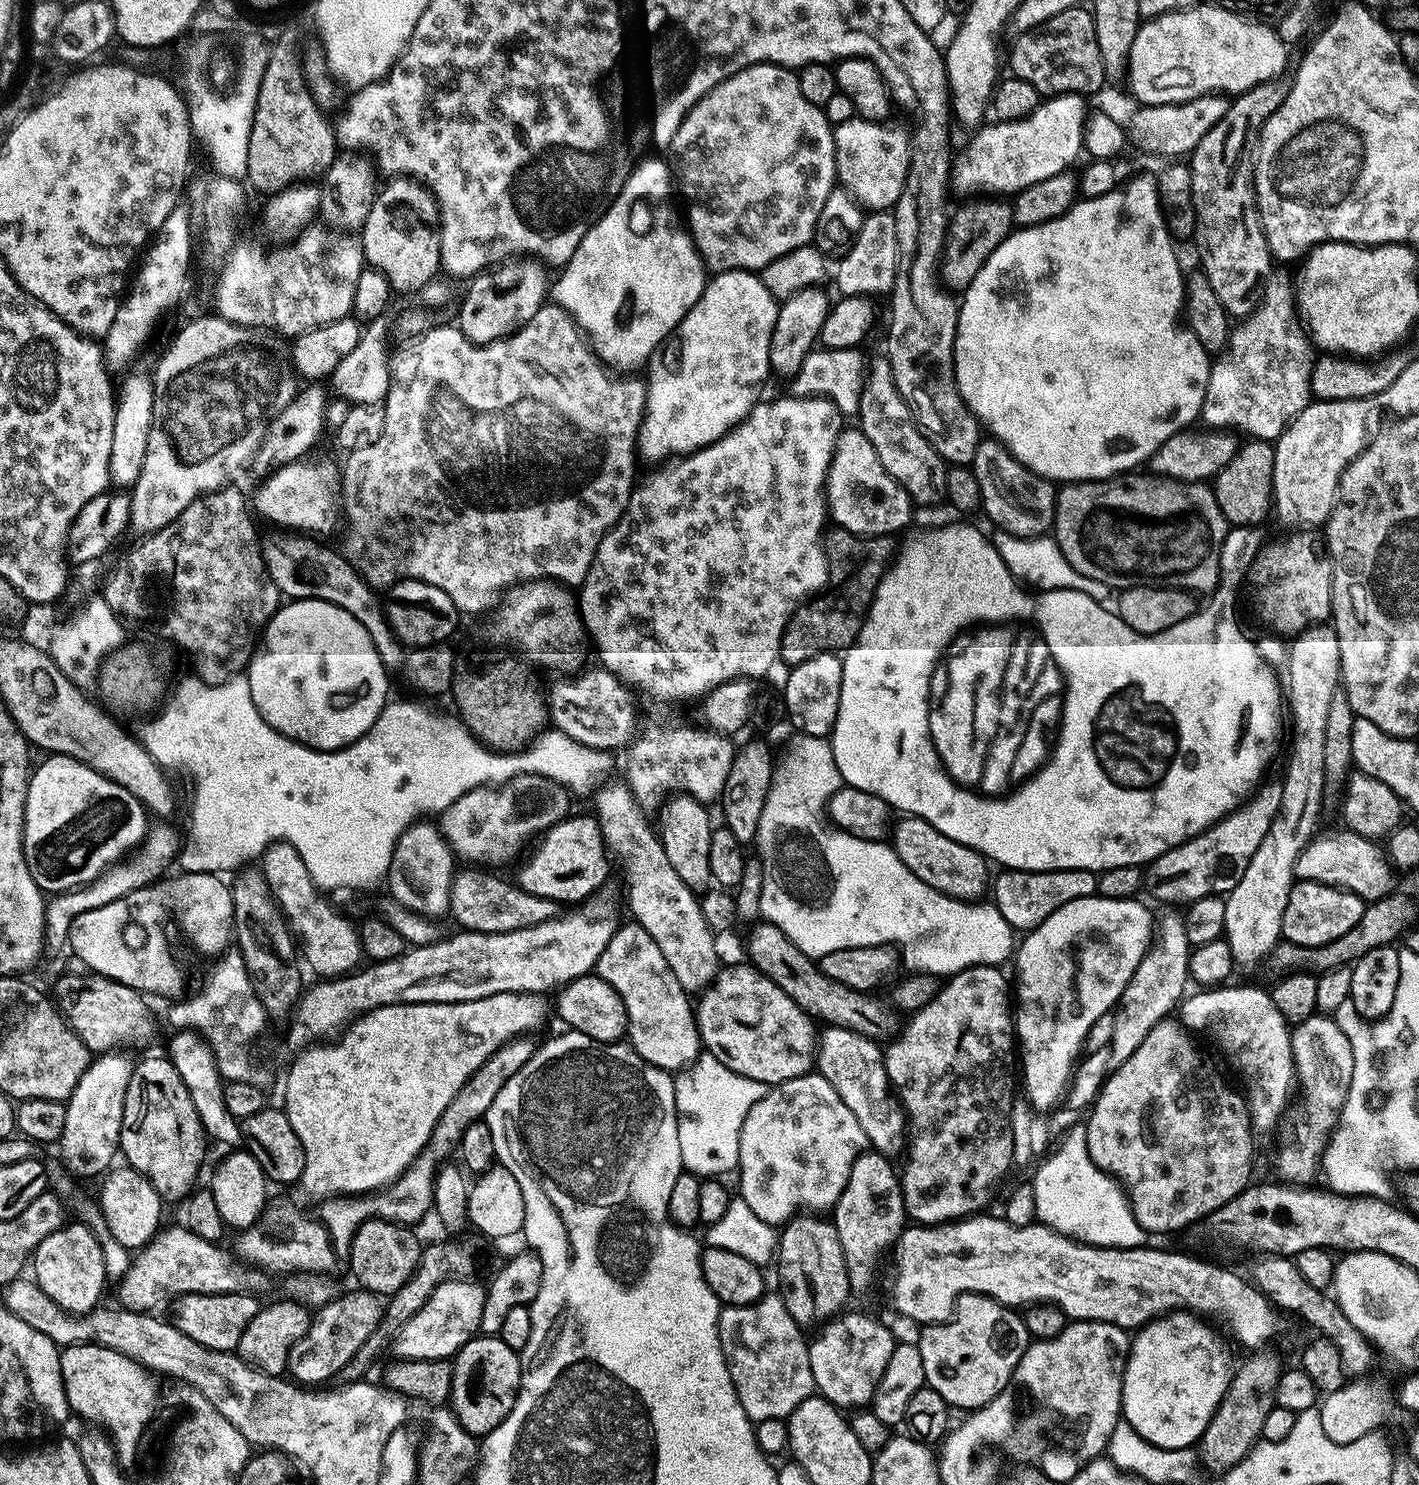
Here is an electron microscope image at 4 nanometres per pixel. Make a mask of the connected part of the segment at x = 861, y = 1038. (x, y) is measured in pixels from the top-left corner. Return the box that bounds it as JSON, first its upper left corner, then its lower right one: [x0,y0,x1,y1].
[816,1026,906,1158]

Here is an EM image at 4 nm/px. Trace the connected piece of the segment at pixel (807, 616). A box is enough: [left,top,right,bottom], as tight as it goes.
[780,526,898,666]

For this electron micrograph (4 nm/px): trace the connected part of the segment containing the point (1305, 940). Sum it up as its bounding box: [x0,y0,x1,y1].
[1283,880,1365,948]

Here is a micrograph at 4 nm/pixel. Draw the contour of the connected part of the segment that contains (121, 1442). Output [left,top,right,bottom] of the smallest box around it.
[60,1343,156,1465]

